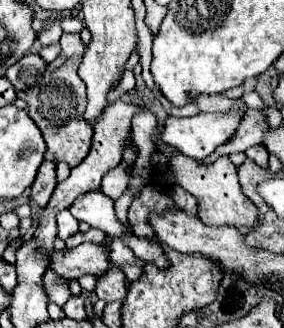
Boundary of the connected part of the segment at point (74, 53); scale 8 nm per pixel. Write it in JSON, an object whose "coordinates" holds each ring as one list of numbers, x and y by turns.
{"coordinates":[[64,33,60,37,60,45,62,45,60,57,46,67,40,83,36,87,18,91,18,99,24,99,28,103,28,113,44,135,48,147,46,159,54,163,64,161,70,167,76,167,88,155,92,141,92,125,84,119,86,87,84,81,78,77,78,65,84,55,84,43,80,35]]}

